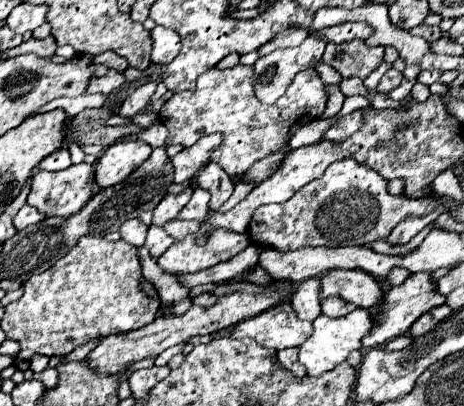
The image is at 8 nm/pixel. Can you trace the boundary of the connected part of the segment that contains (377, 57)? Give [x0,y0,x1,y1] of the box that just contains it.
[323,41,383,79]

